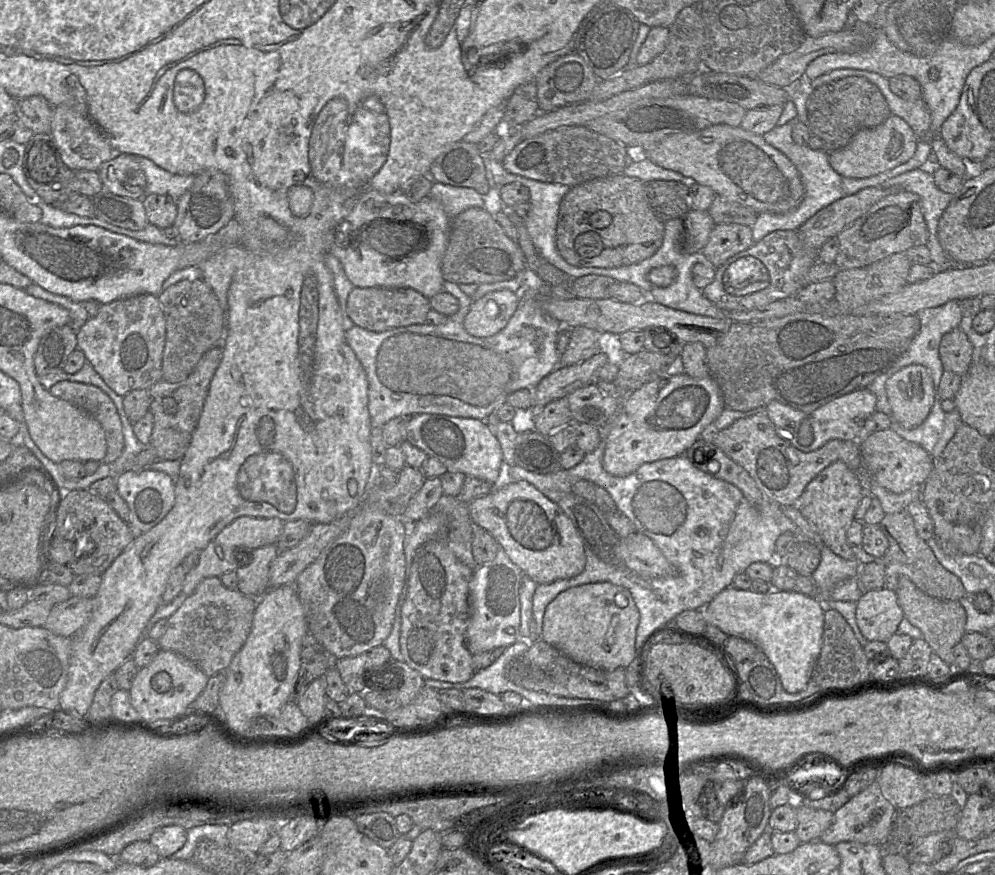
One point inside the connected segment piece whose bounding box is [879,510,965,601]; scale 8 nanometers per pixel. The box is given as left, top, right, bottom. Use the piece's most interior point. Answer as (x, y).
(907, 555)

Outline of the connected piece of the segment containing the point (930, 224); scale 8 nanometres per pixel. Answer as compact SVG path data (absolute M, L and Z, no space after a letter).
M918 140L914 155L905 163L900 164L885 172L867 178L842 178L842 188L845 196L853 195L858 191L869 187L898 187L903 191L917 194L920 198L920 206L924 220L928 228L927 247L930 251L931 264L935 270L947 270L952 267L961 267L953 262L943 250L937 235L938 223L944 210L948 207L954 195L941 191L934 183L932 173L925 170L928 155L932 152L930 140Z

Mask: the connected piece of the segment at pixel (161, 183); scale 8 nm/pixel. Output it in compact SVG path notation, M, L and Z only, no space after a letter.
M137 157L146 176L146 194L156 193L178 200L194 183L193 174L174 174L146 157Z

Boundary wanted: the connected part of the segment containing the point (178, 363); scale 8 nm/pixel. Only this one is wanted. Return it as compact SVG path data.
M203 278L181 280L159 294L166 320L166 340L162 355L162 379L171 383L185 380L202 356L222 343L224 312L212 288Z

